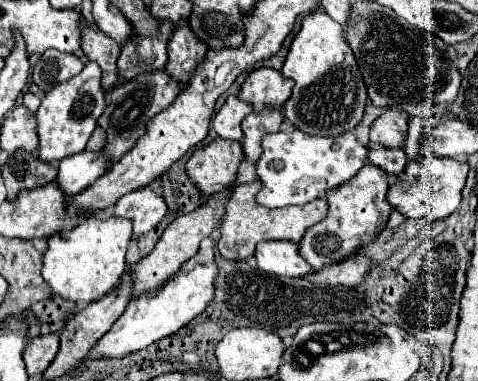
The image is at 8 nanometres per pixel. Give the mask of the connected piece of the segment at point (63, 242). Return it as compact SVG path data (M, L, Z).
M109 215L105 219L101 217L85 217L81 225L69 229L69 231L59 231L49 237L49 249L43 255L43 277L51 285L55 295L61 295L67 301L81 301L81 303L91 303L97 301L99 297L107 295L121 279L125 271L125 255L127 247L133 237L133 221L119 217L119 215Z

